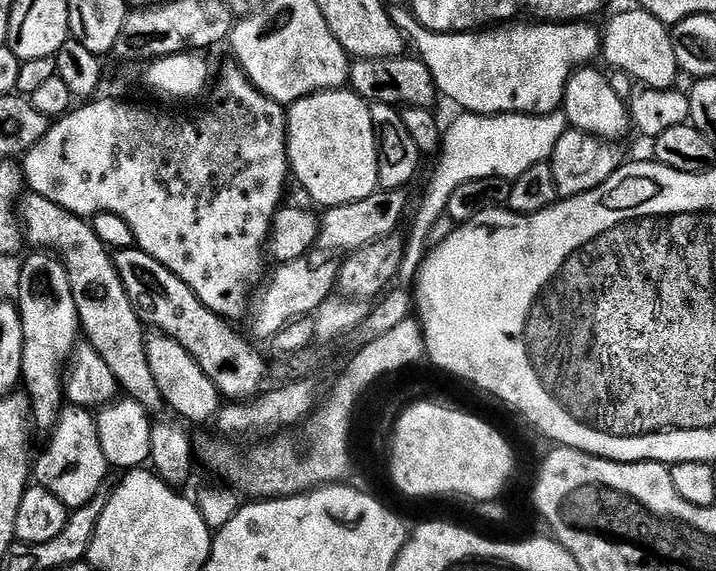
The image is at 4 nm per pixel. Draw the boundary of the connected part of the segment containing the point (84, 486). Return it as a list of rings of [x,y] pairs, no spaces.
[[[64,406],[55,420],[56,429],[52,432],[48,449],[37,460],[35,457],[34,480],[39,487],[45,488],[54,498],[61,500],[65,508],[75,510],[101,495],[100,487],[103,486],[108,472],[110,473],[110,465],[106,454],[102,454],[100,435],[89,409]]]

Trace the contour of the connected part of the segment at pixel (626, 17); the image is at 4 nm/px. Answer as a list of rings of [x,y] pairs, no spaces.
[[[633,6],[629,12],[620,12],[617,16],[610,17],[608,25],[602,28],[602,56],[608,59],[610,67],[633,76],[645,89],[663,90],[677,83],[676,62],[665,56],[665,47],[672,40],[674,41],[674,36],[669,25],[663,24],[643,8]]]

